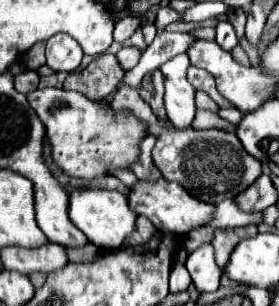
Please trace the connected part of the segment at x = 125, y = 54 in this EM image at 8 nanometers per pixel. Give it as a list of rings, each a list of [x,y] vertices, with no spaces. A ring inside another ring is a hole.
[[[123,47],[115,57],[117,57],[121,69],[129,71],[129,69],[133,69],[133,67],[139,63],[139,59],[141,59],[141,51],[139,51],[137,47]]]

